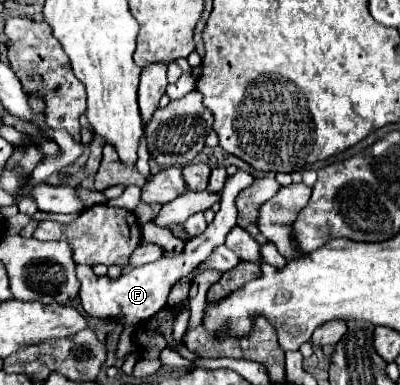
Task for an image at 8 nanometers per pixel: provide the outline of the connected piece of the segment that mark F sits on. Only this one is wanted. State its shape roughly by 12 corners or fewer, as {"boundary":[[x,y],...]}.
{"boundary":[[254,178],[226,180],[220,212],[182,254],[110,280],[76,266],[92,318],[134,326],[158,314],[172,286],[224,244],[234,200]]}

